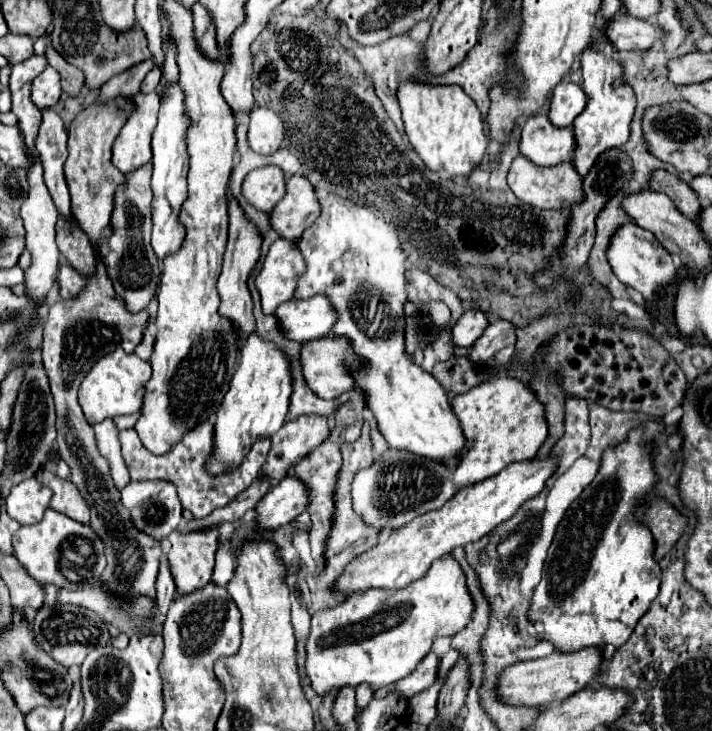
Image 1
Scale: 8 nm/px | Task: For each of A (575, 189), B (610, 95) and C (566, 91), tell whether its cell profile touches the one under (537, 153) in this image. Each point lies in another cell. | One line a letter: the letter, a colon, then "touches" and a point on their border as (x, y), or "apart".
A: touches (542, 165)
B: touches (574, 144)
C: touches (553, 124)

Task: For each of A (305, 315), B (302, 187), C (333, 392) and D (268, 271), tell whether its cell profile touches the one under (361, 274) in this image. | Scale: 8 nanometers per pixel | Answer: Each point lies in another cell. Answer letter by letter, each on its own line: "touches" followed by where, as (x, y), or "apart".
A: touches (330, 304)
B: touches (313, 222)
C: touches (355, 355)
D: touches (305, 266)

